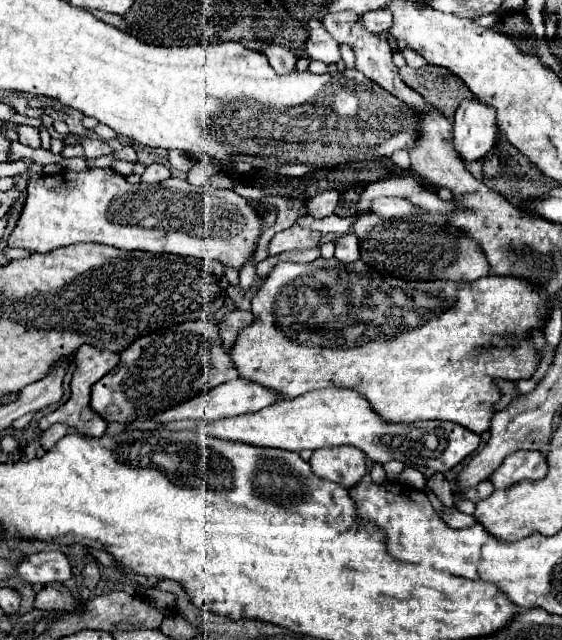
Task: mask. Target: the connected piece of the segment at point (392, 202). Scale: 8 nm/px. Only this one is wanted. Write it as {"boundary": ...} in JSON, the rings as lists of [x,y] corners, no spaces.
{"boundary":[[[378,198],[372,202],[372,212],[384,220],[416,216],[416,214],[420,214],[420,210],[422,208],[414,206],[412,202],[408,202],[404,198]]]}

